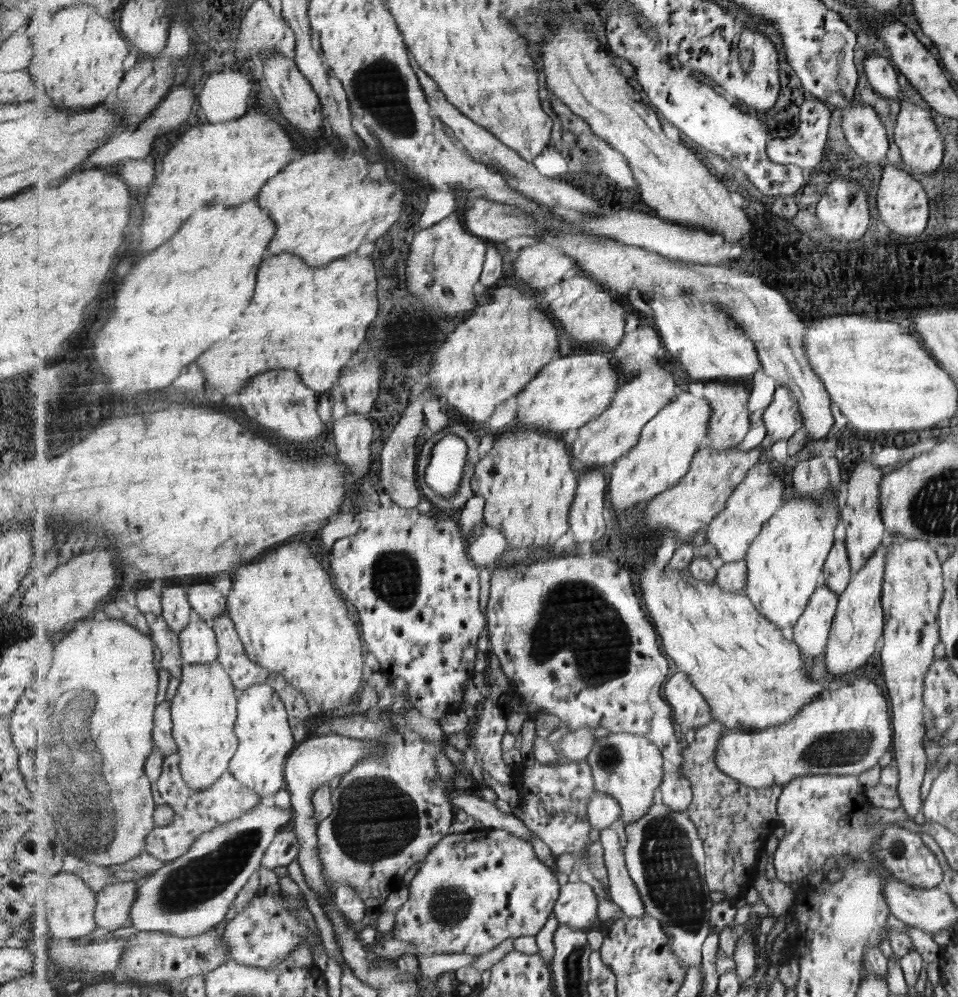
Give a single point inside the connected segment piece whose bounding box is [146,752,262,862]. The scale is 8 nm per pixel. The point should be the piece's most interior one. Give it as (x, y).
(196, 812)

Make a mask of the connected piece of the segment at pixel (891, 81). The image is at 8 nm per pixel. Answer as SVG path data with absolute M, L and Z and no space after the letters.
M869 56L865 60L865 70L867 70L866 74L869 74L871 86L879 92L879 96L889 100L889 103L895 100L899 103L898 106L901 106L901 98L897 98L899 92L897 75L887 59L881 58L881 56Z

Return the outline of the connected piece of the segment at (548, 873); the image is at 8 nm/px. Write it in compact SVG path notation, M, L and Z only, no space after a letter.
M483 827L481 829L471 829L469 831L460 832L458 834L449 834L446 839L438 844L437 847L430 853L427 859L424 860L423 865L420 866L414 878L407 886L410 890L410 899L407 903L397 910L395 914L395 923L391 932L393 938L397 940L406 941L407 943L414 944L415 951L412 953L417 958L420 954L469 954L479 955L485 952L491 952L495 947L503 944L505 940L511 938L519 938L522 936L537 936L541 932L541 928L546 927L549 916L554 912L555 904L560 897L562 889L557 875L553 869L547 866L538 854L535 853L534 846L523 838L501 829L491 829Z

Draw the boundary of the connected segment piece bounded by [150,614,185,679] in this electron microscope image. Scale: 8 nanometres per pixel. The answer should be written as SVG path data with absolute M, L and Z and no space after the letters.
M161 614L151 620L152 638L160 650L159 667L165 668L170 676L182 678L184 665L180 645L180 634L175 632Z

